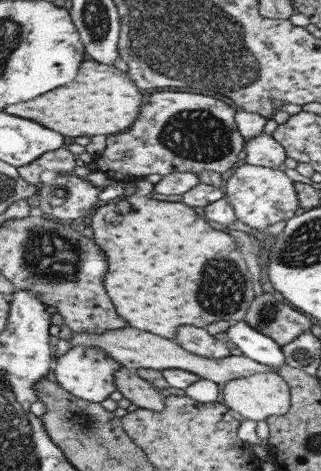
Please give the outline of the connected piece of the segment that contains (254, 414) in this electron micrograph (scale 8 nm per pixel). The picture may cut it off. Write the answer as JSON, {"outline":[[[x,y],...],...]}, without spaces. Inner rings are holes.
{"outline":[[[267,371],[227,381],[224,388],[224,401],[224,404],[238,417],[259,424],[261,421],[268,421],[270,417],[281,416],[289,412],[289,408],[292,407],[292,389],[279,372]]]}

